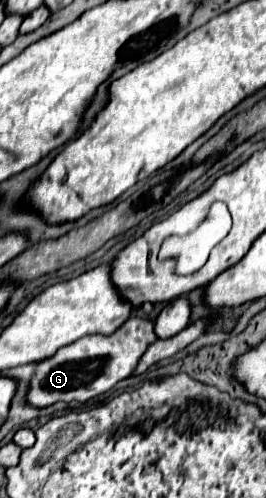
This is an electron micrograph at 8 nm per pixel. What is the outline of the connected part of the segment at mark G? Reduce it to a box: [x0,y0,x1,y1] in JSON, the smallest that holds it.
[27,317,159,407]

